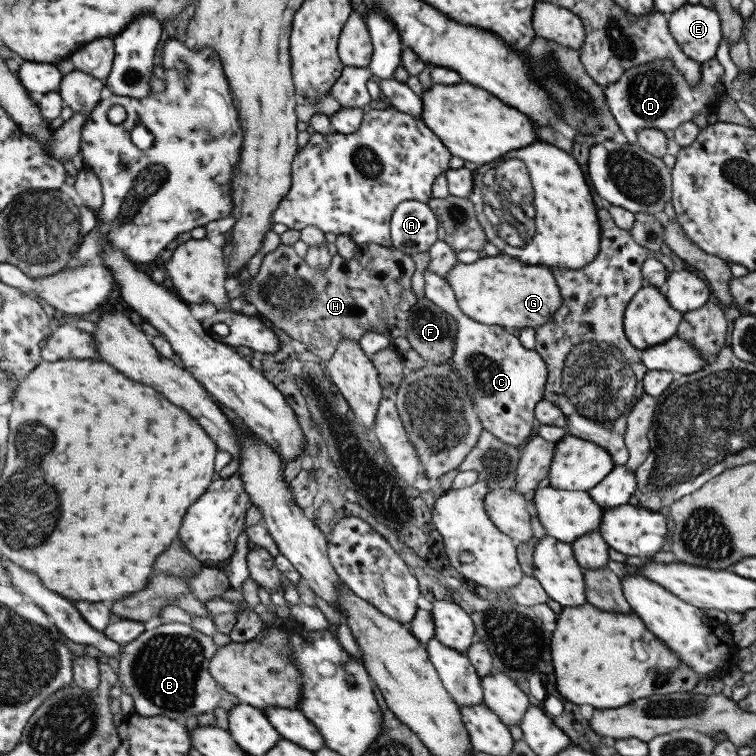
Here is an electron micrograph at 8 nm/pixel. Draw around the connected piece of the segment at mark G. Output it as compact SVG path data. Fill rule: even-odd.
M507 254L484 256L470 264L457 262L445 276L459 310L475 322L516 328L535 329L547 324L561 306L561 296L548 267L531 266Z

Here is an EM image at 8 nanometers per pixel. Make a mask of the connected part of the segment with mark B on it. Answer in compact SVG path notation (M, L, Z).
M161 623L153 630L144 630L136 640L119 648L117 686L121 694L131 696L133 712L144 717L163 715L185 720L215 708L229 711L240 703L239 699L217 685L207 671L209 660L217 650L211 637L192 630L185 623Z

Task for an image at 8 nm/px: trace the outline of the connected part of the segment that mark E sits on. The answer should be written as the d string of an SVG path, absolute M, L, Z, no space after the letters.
M685 3L667 15L668 30L675 43L697 64L715 57L721 24L715 10L699 3Z

